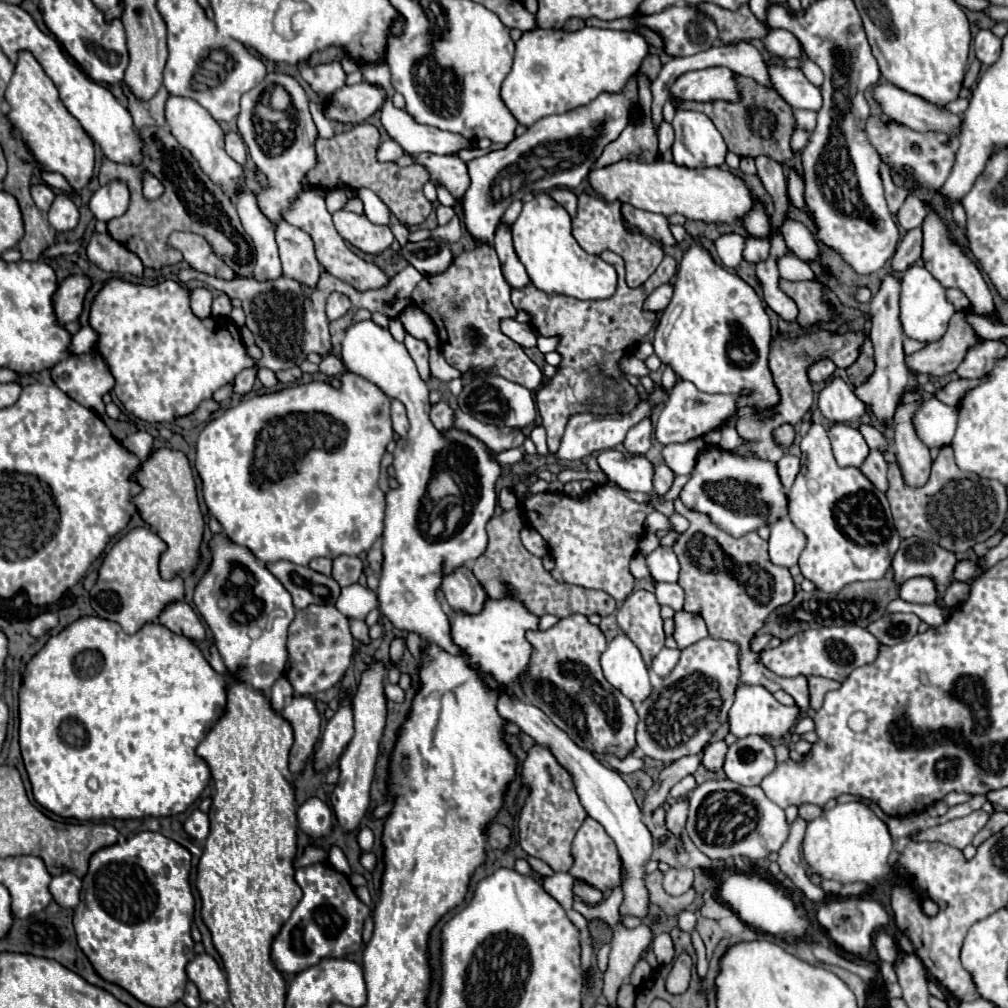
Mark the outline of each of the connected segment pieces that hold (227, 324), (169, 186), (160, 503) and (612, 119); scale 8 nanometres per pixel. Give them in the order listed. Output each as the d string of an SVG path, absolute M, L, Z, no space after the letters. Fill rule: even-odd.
M110 280L102 290L100 294L96 296L92 308L90 308L90 326L94 330L98 330L100 334L100 340L98 340L98 354L104 358L104 362L108 364L108 368L112 370L114 378L116 378L116 386L114 386L114 392L118 396L118 400L124 404L124 408L134 414L136 418L144 420L144 422L174 422L176 418L180 416L188 416L192 414L202 400L206 398L212 398L212 394L222 388L224 384L232 382L234 376L244 370L244 368L250 368L254 364L254 360L246 354L246 348L240 340L240 334L238 334L238 328L228 320L228 318L208 318L208 320L198 320L192 310L190 310L190 294L184 286L180 286L178 282L172 282L172 280L166 280L158 286L136 286L136 284L130 284L130 282L124 282L124 280Z
M146 128L140 132L144 140L144 160L136 166L132 164L114 164L108 160L100 162L100 184L120 180L130 190L130 206L126 214L108 222L108 232L122 246L132 250L146 268L160 270L170 264L178 264L180 256L172 248L166 246L166 238L174 230L194 232L210 242L210 248L218 258L222 258L236 276L250 276L254 268L254 244L250 236L244 232L236 206L232 200L216 186L192 158L192 154L178 144L178 140L170 134L168 128ZM142 170L150 170L158 178L164 180L166 192L158 200L146 200L142 196Z
M170 448L154 450L152 456L142 464L140 472L136 474L136 480L142 486L142 492L134 498L134 504L140 510L142 518L168 544L166 552L160 558L162 578L172 578L174 574L192 572L198 562L198 548L202 542L204 520L198 508L196 484L188 458L182 452Z
M636 76L630 78L630 82L626 82L626 86L622 88L622 92L618 94L600 94L598 98L594 98L588 106L580 106L576 110L570 110L566 114L556 114L556 116L546 116L540 118L534 126L530 126L526 130L524 136L518 136L514 142L510 142L504 150L498 152L490 152L486 156L480 156L472 162L468 162L468 172L470 172L470 188L466 190L464 198L462 198L462 208L464 208L464 224L470 236L482 240L484 244L490 244L496 232L496 226L504 214L504 210L520 196L524 196L526 192L550 192L554 188L568 188L574 190L576 186L580 186L580 182L588 176L588 172L594 168L596 160L600 158L602 150L614 142L620 132L630 124L630 116L634 112L638 104L638 82Z

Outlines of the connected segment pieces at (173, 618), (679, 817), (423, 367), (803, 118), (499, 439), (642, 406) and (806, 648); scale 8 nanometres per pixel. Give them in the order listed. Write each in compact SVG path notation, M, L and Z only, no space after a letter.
M172 602L160 614L160 624L170 628L174 634L182 634L190 640L204 640L206 630L198 614L186 602Z
M676 802L674 806L670 806L670 810L666 814L666 822L668 822L668 830L672 834L680 834L684 830L686 812L688 812L688 802Z
M406 334L404 346L406 346L406 350L410 352L412 360L416 362L422 380L424 380L424 382L430 382L430 380L432 380L432 374L430 374L430 368L428 368L428 346L426 346L426 342L422 342L422 340Z
M794 110L794 118L796 118L796 130L806 130L812 132L814 130L814 122L816 122L816 112L808 112L808 110Z
M454 406L454 426L470 432L476 438L480 438L492 452L504 452L504 450L510 450L510 448L518 448L524 442L522 430L496 428L496 426L490 426L490 424L482 424L476 418L458 410L458 406Z
M654 384L654 390L652 392L644 392L640 396L640 402L638 406L634 406L634 410L630 410L630 414L624 414L620 418L602 418L602 416L596 416L596 414L590 414L590 412L584 412L584 414L572 414L568 424L566 424L566 432L562 436L562 442L558 446L558 452L554 454L556 458L560 460L580 460L592 452L602 452L602 450L612 450L614 446L618 446L628 430L632 426L636 426L640 420L644 418L650 418L654 408L664 402L668 398L668 390L662 386L662 384Z
M830 626L818 630L800 632L784 640L778 648L764 650L760 654L762 662L776 672L778 676L824 676L838 682L844 682L854 668L874 662L878 656L880 642L860 626Z

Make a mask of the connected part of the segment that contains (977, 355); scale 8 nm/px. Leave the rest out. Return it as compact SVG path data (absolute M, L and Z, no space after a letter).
M978 338L978 342L974 342L966 352L956 374L960 378L982 378L992 370L994 360L1002 356L1006 356L1006 344L1002 340Z

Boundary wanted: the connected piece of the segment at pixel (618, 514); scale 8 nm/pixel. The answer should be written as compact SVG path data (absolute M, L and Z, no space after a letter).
M536 476L520 482L516 486L516 494L522 498L528 524L546 540L548 552L556 562L554 570L550 572L552 578L556 582L604 590L616 602L622 602L626 596L630 596L634 588L634 576L630 574L628 564L638 552L638 542L644 532L644 518L654 508L634 502L622 490L606 484L596 486L584 496L584 500L574 500L570 496L552 492L526 496L524 490L534 480Z

